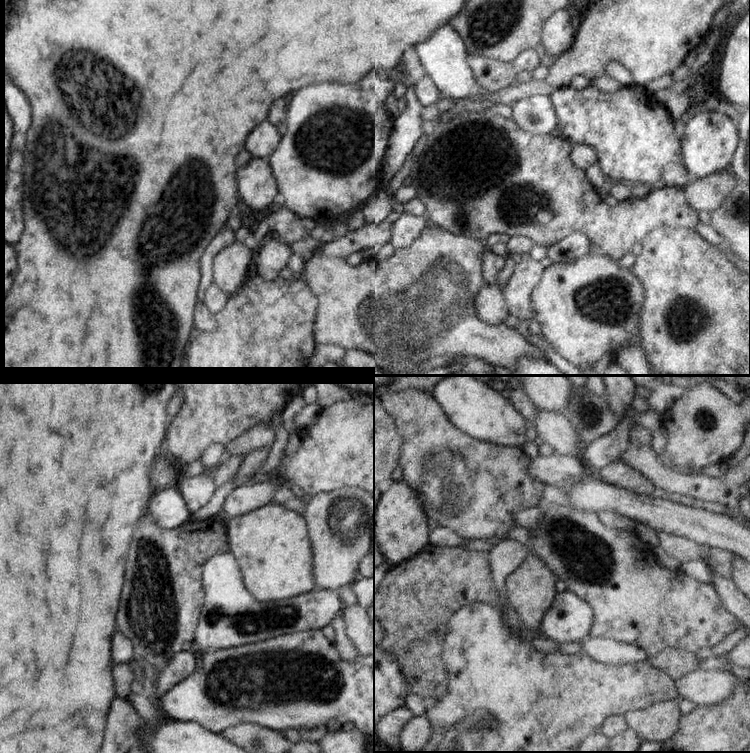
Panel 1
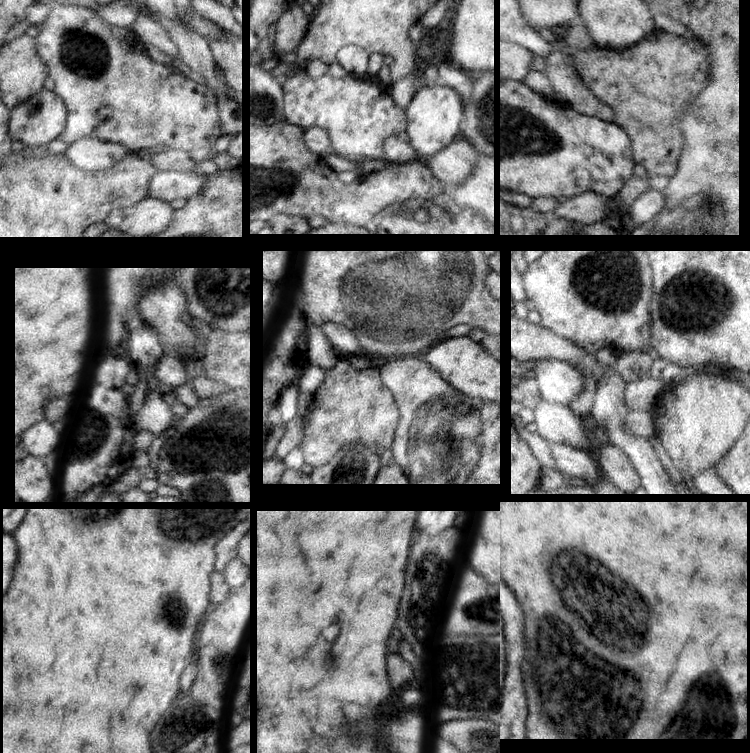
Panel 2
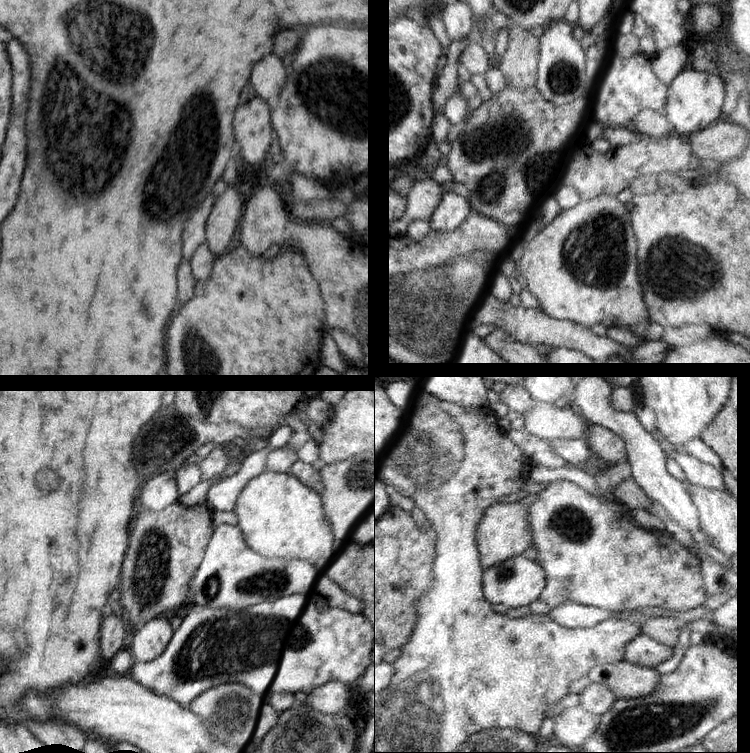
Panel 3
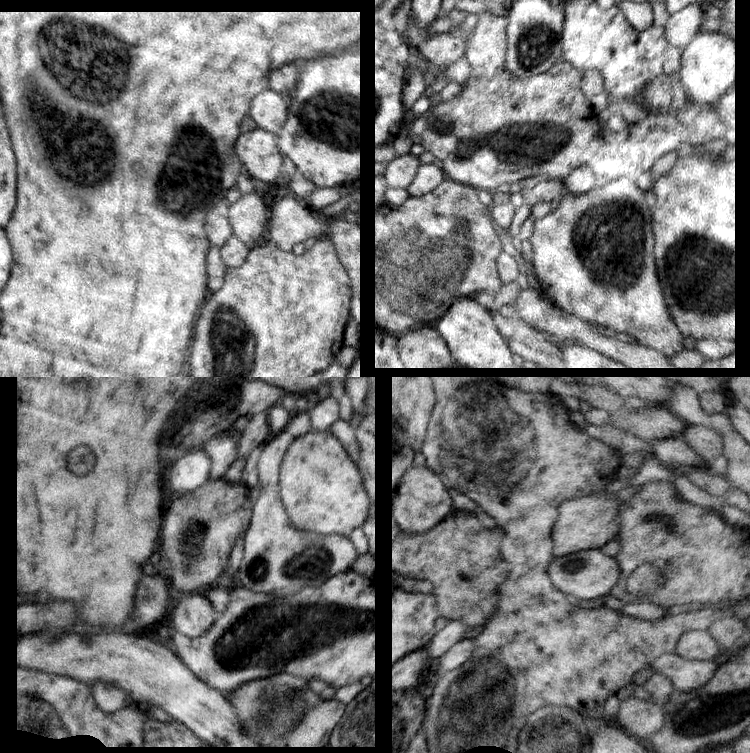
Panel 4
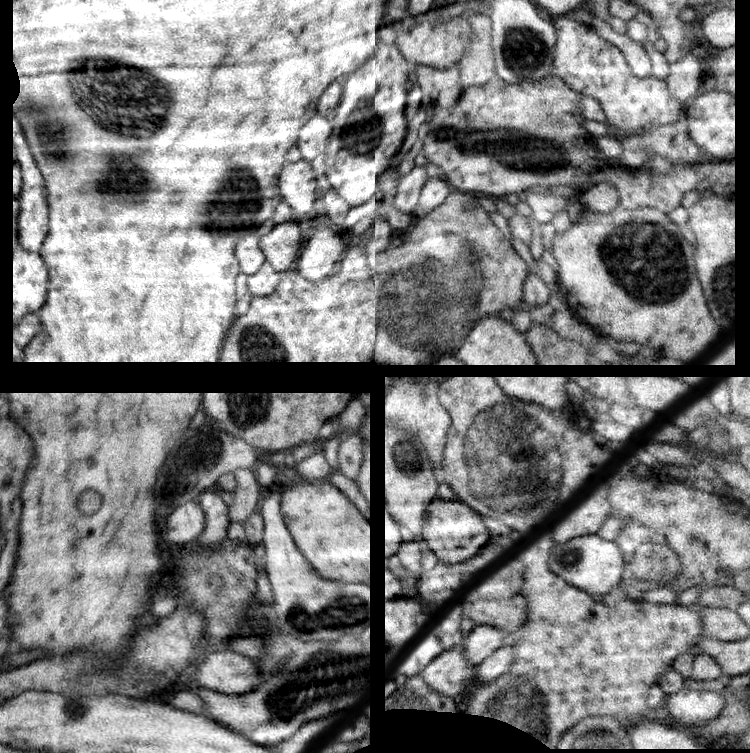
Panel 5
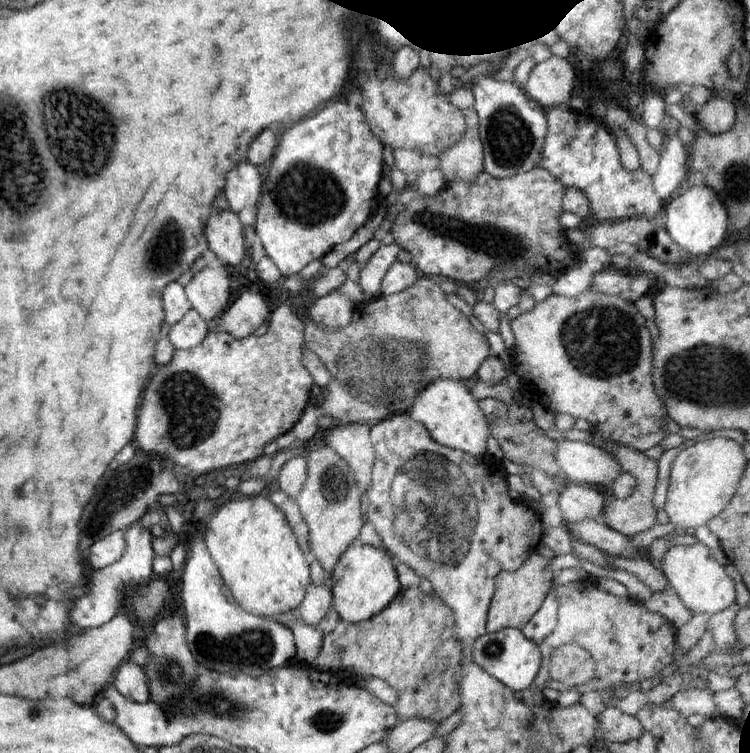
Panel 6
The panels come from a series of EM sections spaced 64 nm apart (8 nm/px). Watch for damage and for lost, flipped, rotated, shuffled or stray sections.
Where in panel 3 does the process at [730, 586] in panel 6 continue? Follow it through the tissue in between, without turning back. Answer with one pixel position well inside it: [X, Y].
[729, 522]

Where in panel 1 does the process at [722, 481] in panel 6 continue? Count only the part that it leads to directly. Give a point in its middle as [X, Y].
[704, 428]

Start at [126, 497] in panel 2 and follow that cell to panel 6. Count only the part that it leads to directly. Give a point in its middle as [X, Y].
[371, 275]

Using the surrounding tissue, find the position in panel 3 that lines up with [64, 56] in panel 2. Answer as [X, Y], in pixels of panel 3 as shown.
[545, 525]

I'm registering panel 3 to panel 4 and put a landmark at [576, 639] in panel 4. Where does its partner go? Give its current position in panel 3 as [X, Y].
[508, 655]

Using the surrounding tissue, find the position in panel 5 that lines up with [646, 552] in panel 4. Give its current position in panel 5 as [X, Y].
[640, 531]

